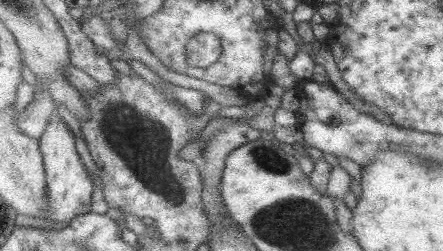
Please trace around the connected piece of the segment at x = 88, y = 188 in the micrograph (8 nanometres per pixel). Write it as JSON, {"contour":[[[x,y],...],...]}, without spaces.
{"contour":[[[57,113],[52,116],[52,122],[48,126],[46,135],[41,139],[45,161],[47,162],[50,220],[58,222],[59,226],[65,226],[76,220],[76,217],[94,211],[94,192],[98,191],[94,179],[88,173],[89,167],[82,161],[82,155],[76,145],[76,135],[70,129],[70,125]]]}

